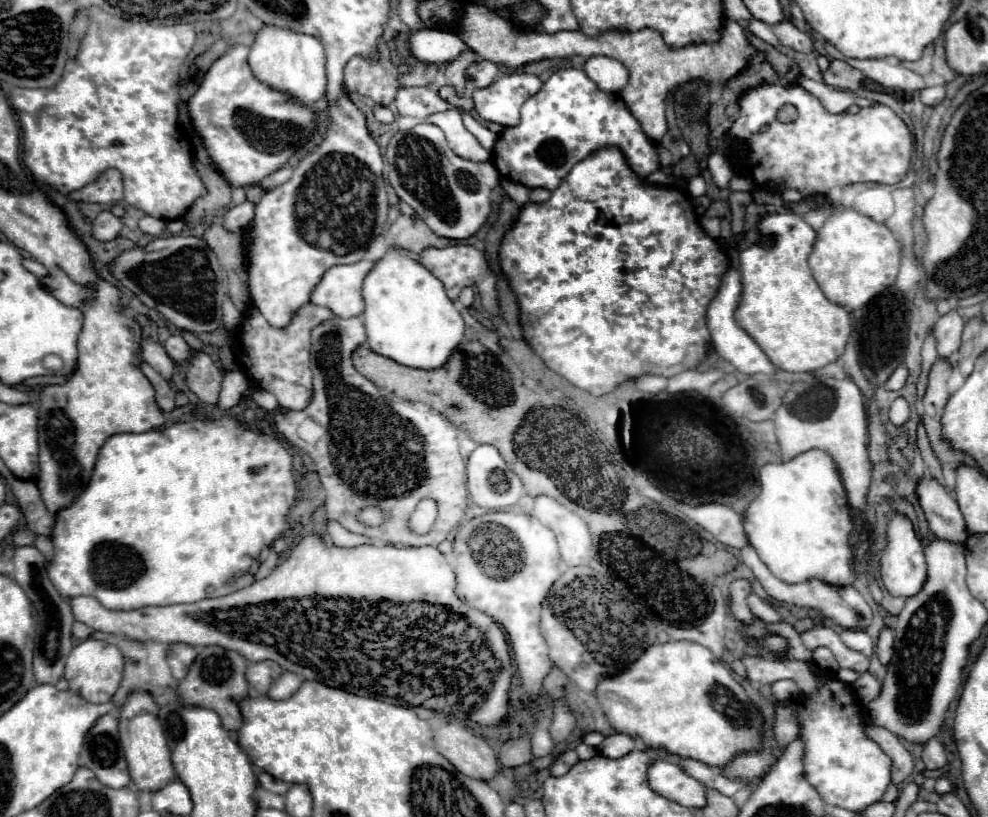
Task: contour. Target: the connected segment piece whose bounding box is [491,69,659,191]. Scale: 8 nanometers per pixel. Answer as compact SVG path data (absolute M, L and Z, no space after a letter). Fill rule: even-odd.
M559 69L521 107L521 123L507 127L491 151L491 161L499 173L529 189L557 189L575 163L603 147L617 147L627 165L645 179L659 171L655 143L643 133L639 121L629 113L617 93L601 91L581 69Z

